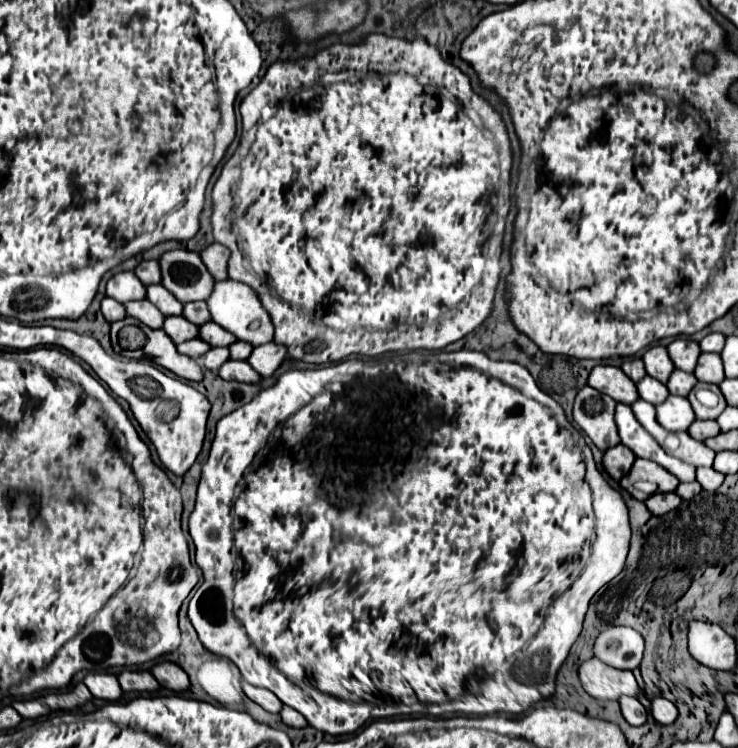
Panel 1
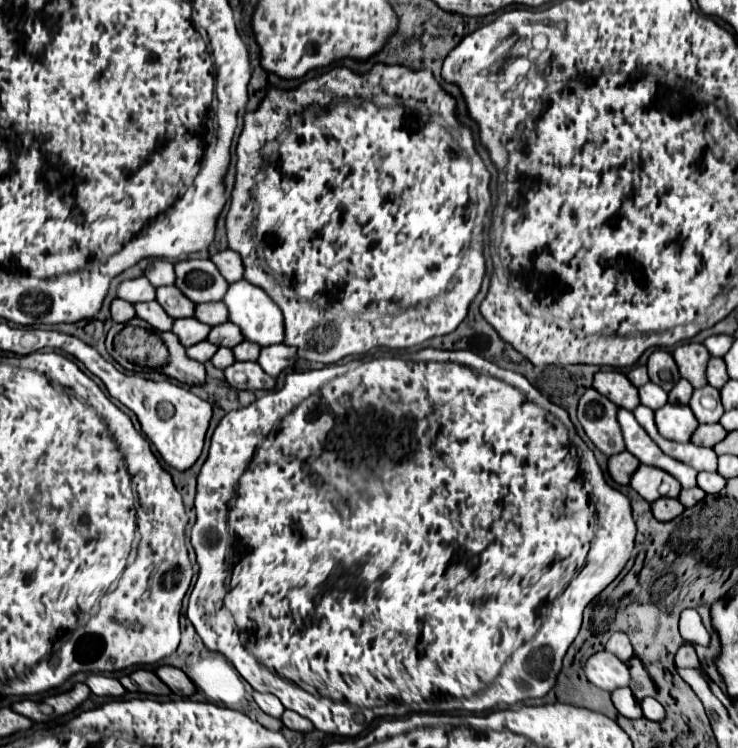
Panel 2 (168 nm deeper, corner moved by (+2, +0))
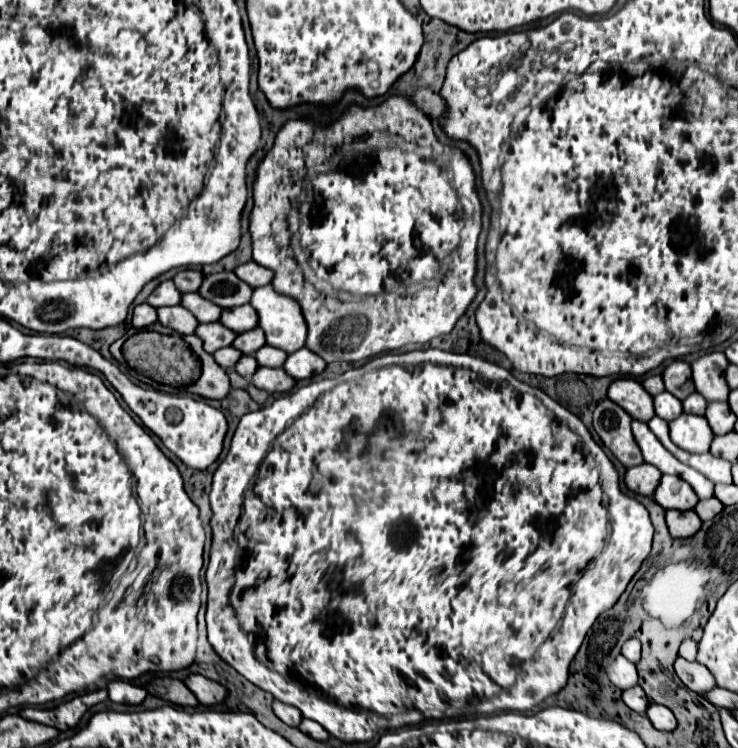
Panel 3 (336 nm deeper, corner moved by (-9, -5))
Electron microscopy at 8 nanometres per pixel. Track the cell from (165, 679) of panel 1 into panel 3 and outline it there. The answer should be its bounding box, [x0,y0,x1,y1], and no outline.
[186,674,228,706]

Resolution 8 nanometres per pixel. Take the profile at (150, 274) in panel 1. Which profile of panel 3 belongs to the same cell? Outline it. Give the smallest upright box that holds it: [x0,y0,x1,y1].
[174,270,204,292]

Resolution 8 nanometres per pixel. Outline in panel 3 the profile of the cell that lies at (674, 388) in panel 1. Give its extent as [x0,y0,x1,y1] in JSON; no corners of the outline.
[682,392,708,416]

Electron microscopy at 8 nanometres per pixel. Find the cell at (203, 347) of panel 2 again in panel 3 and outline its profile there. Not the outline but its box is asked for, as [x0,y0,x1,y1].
[214,346,242,368]

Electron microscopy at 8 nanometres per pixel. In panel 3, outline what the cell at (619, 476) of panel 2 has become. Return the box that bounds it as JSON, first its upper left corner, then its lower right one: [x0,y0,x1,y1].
[624,464,662,496]

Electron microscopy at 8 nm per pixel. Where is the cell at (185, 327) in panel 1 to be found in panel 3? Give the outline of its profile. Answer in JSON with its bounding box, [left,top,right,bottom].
[196,322,236,354]

